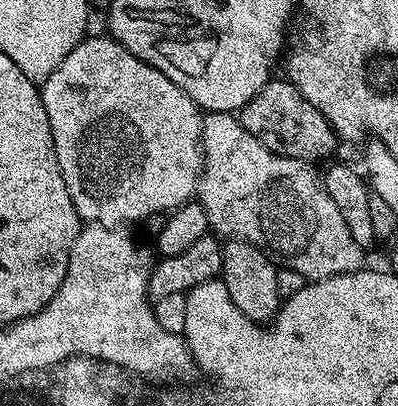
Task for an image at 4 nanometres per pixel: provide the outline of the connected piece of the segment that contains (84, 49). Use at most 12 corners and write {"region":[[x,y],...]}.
{"region":[[112,37],[41,84],[79,220],[195,198],[203,112]]}

